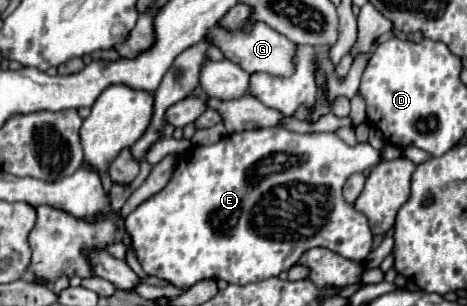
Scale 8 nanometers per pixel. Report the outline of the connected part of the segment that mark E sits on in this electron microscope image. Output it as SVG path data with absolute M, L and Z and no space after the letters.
M265 127L265 129L255 129L255 131L231 133L231 135L223 137L221 141L217 141L213 145L189 149L187 151L187 161L185 161L185 153L179 155L171 181L159 193L155 193L147 201L143 201L135 211L131 211L127 215L125 229L131 235L133 249L137 253L137 259L139 259L143 271L147 275L155 275L155 277L167 279L175 287L191 287L191 285L195 285L197 281L203 281L203 279L225 279L227 283L245 285L245 283L277 277L281 271L289 271L299 261L299 257L311 247L325 247L325 249L331 249L331 251L335 251L335 253L339 253L339 255L343 255L347 259L365 261L369 251L371 251L371 245L373 245L373 233L369 229L367 217L363 213L359 213L353 205L343 201L341 187L345 185L345 181L353 173L361 173L365 169L371 169L379 161L381 161L381 149L373 149L369 143L357 143L357 145L351 147L351 145L343 143L335 133L305 133L305 135L297 135L297 133L287 131L285 127Z

